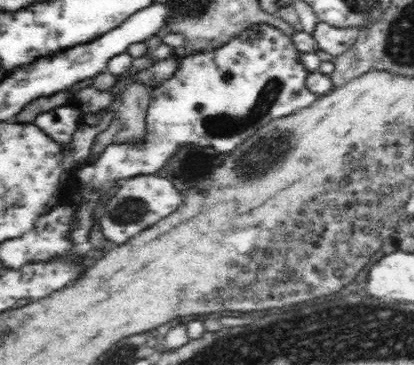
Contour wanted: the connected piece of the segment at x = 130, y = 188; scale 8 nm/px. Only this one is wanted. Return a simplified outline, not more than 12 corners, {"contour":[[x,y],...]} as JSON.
{"contour":[[132,177],[104,205],[100,229],[120,246],[184,201],[166,177]]}

